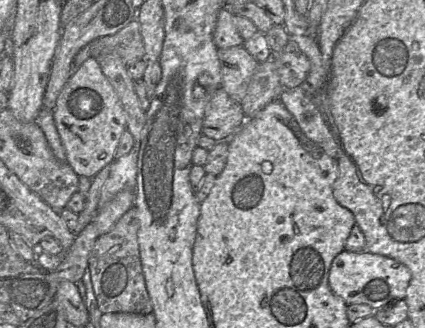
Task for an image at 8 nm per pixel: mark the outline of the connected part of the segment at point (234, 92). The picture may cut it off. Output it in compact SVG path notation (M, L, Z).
M244 45L220 48L218 58L221 66L221 86L232 99L241 103L259 63L249 54Z

